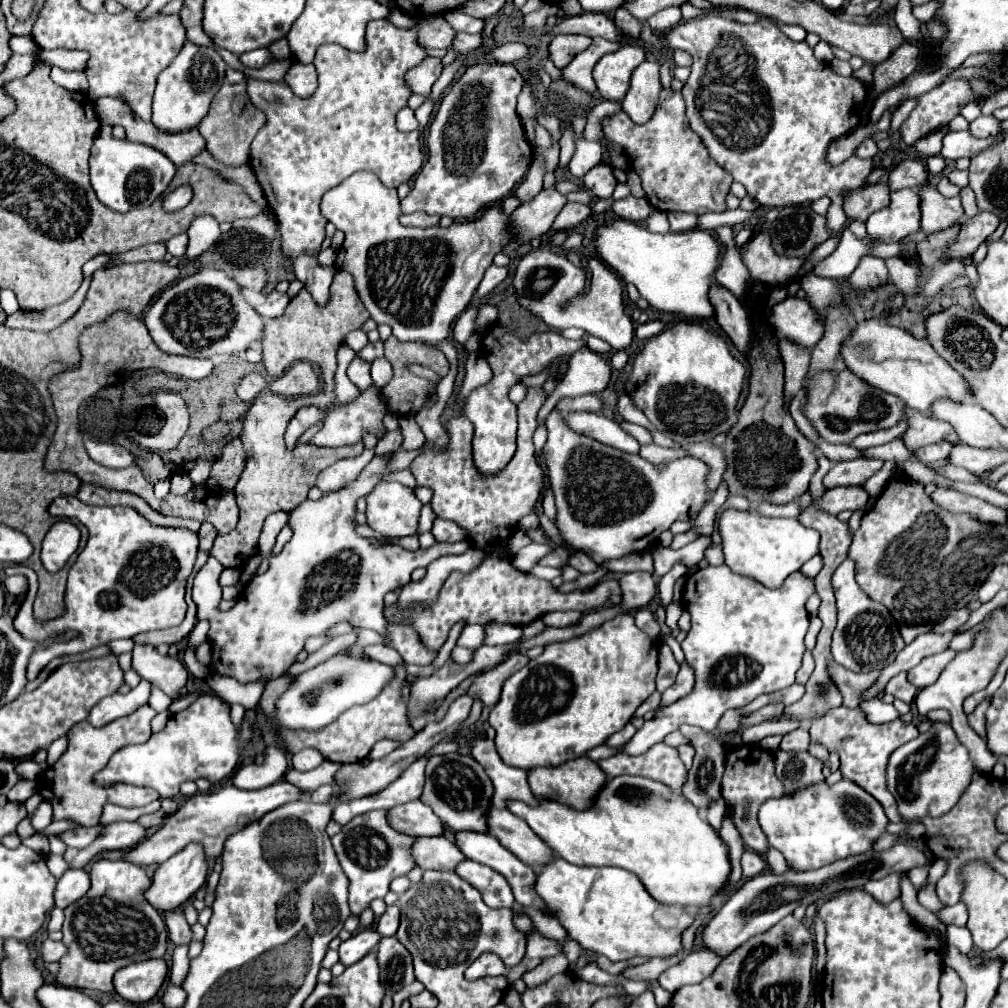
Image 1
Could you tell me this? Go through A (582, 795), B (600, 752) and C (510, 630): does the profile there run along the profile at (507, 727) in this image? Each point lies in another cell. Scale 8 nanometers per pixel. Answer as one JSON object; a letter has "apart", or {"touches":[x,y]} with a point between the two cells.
{"A":{"touches":[557,765]},"B":{"touches":[594,747]},"C":"apart"}

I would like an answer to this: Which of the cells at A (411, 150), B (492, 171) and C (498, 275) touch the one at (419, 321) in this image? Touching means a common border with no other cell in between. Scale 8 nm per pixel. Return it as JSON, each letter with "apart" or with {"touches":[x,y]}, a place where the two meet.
{"A":{"touches":[347,178]},"B":{"touches":[479,214]},"C":{"touches":[481,280]}}

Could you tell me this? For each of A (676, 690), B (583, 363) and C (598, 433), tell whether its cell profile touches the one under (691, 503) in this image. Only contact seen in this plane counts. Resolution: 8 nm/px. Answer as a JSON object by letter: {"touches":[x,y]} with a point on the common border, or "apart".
{"A":"apart","B":{"touches":[548,413]},"C":{"touches":[596,439]}}

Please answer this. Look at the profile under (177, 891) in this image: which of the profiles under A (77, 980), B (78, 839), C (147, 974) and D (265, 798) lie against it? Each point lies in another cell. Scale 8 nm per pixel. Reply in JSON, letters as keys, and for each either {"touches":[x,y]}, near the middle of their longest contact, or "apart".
{"A":{"touches":[147,901]},"B":"apart","C":"apart","D":{"touches":[183,850]}}

